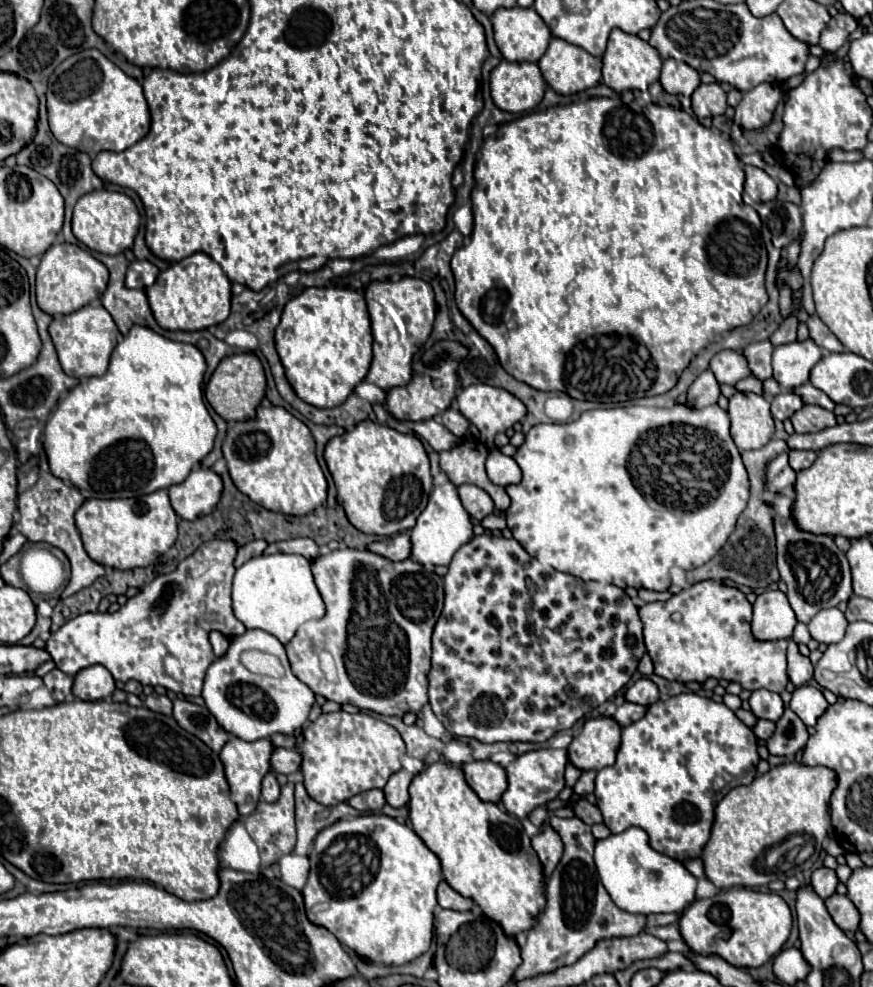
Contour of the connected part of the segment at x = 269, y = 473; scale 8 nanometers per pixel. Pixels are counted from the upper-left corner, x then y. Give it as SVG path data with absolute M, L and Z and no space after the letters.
M257 407L253 419L229 423L223 457L235 487L269 511L307 515L326 503L327 479L317 463L311 431L283 407Z

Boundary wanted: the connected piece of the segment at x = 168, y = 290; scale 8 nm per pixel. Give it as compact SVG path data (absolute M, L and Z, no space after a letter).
M195 253L161 271L157 283L147 289L147 299L159 327L169 331L201 331L227 319L231 305L231 283L221 267L209 259L209 255Z

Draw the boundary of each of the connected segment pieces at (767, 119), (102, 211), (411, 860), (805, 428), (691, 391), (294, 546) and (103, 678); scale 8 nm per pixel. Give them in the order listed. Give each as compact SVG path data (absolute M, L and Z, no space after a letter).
M761 83L751 91L743 93L743 99L735 109L735 121L747 131L763 129L771 123L779 99L781 91L775 85Z
M105 189L91 191L89 195L83 195L75 205L73 235L93 251L99 251L105 255L117 255L133 245L133 239L139 229L139 221L141 221L139 211L127 195L105 191Z
M371 813L371 815L359 815L359 817L351 817L351 819L339 819L337 823L321 829L315 837L313 849L309 853L309 861L311 861L311 871L309 871L309 879L303 887L303 899L305 899L305 911L311 923L325 927L329 933L333 933L345 947L349 947L351 951L355 951L359 957L379 963L379 965L405 965L413 959L417 959L419 955L423 955L433 939L433 913L437 907L437 885L441 883L443 875L441 875L441 861L439 857L417 837L417 833L407 827L405 823L397 823L393 817L387 817L383 813Z
M803 405L793 417L793 427L797 433L809 433L809 431L821 431L825 427L837 425L835 415L819 405Z
M707 369L703 371L687 389L687 407L703 409L707 405L717 403L719 397L719 383L713 379L713 373Z
M287 539L287 541L269 543L267 549L263 551L263 555L271 555L271 553L297 553L297 555L307 557L309 561L319 557L317 543L313 539Z
M91 665L81 669L73 677L73 695L83 701L107 699L115 691L113 675L103 665Z

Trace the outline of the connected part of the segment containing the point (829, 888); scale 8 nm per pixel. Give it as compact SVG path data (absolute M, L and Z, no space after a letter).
M819 867L819 869L813 871L813 875L811 875L811 885L813 885L813 889L815 889L823 899L827 899L827 897L831 897L831 895L835 893L837 883L839 883L839 879L837 879L835 871L833 871L833 869L827 869L827 867Z

